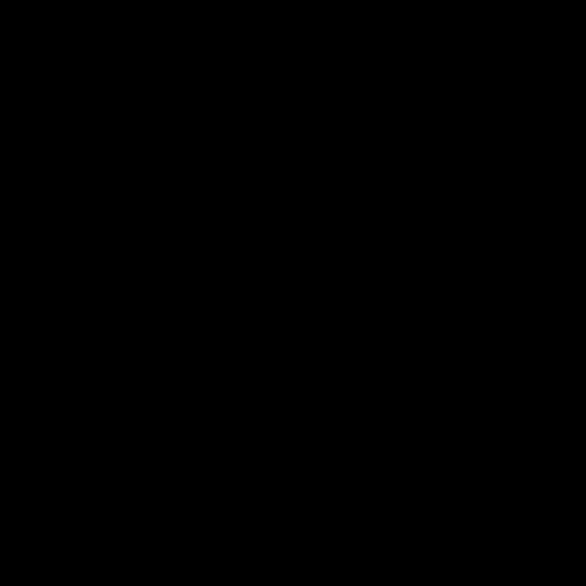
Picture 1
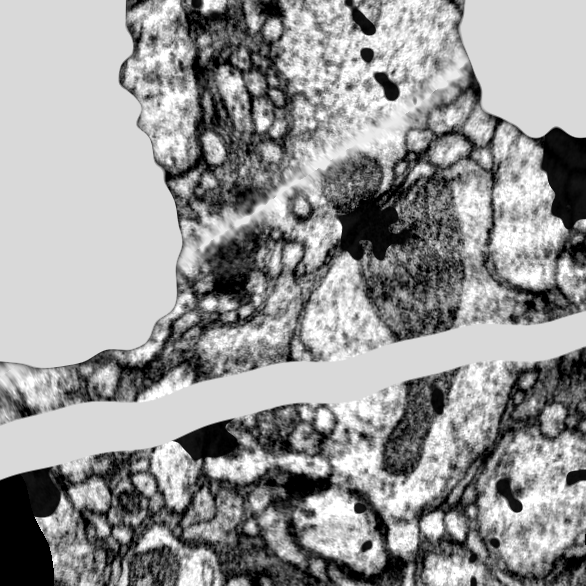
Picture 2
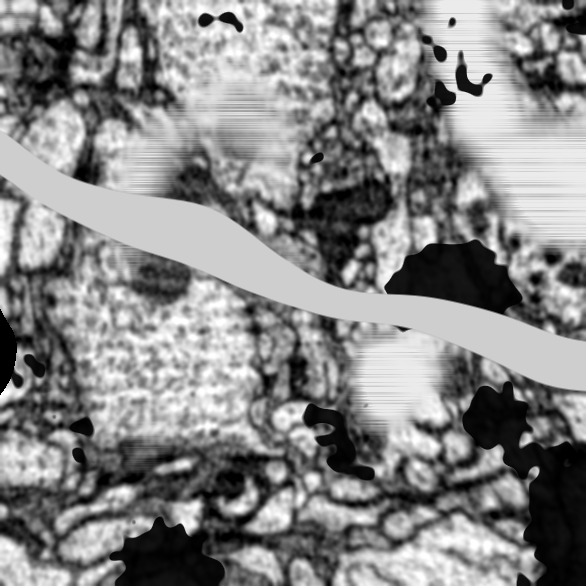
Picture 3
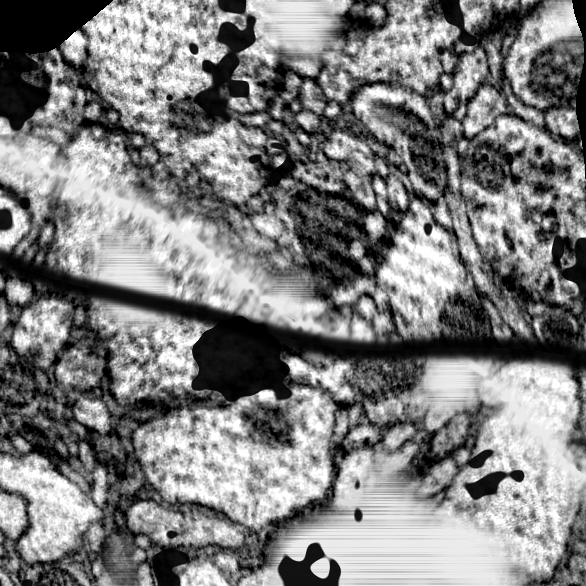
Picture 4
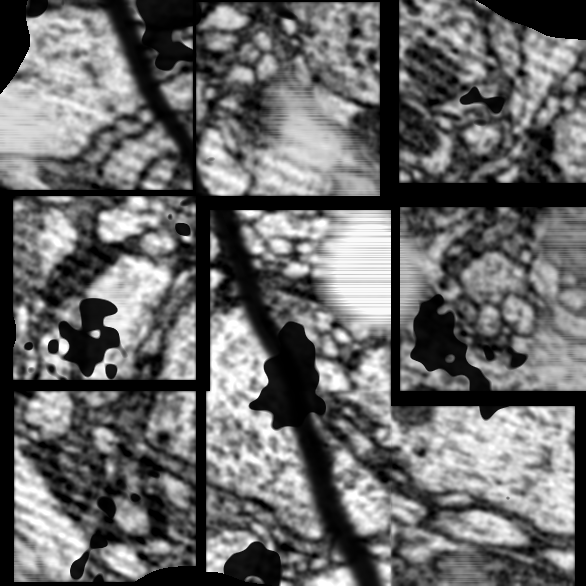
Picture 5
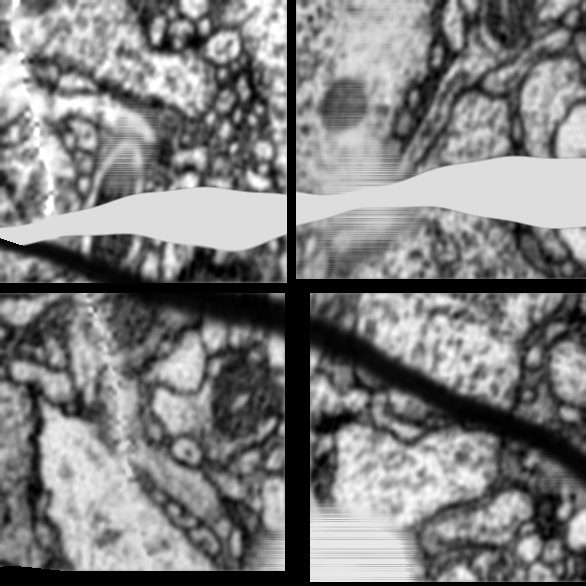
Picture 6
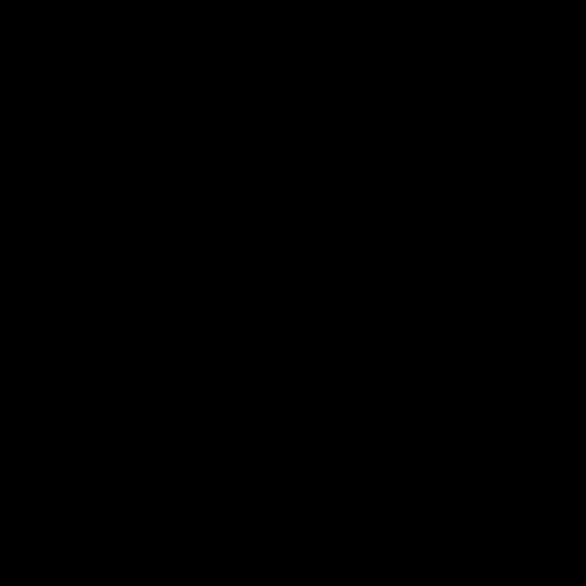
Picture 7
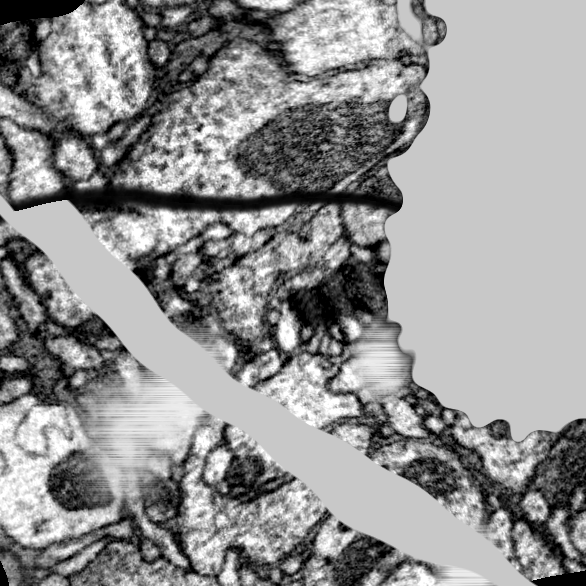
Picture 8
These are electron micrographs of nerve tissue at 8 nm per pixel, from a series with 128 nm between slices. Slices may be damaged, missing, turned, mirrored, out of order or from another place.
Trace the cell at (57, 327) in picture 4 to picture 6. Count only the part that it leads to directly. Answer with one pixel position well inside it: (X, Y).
(576, 374)

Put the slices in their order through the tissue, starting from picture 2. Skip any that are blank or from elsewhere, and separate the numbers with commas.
2, 8, 3, 5, 6, 4

